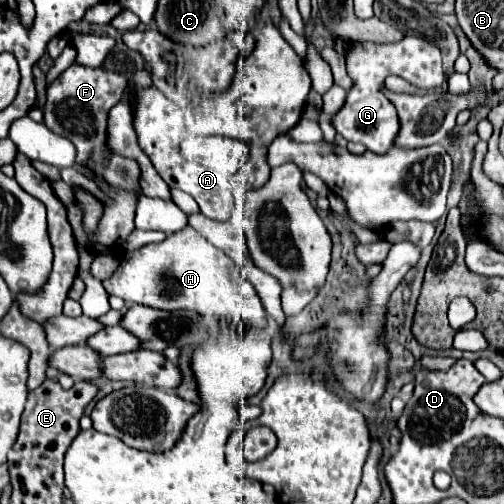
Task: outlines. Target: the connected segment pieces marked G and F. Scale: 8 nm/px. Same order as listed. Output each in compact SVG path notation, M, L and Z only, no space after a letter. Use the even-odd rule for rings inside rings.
M406 36L394 44L350 42L346 52L346 70L352 78L352 88L344 106L332 116L332 126L348 142L360 142L372 152L386 152L398 134L398 116L394 104L382 94L382 84L388 76L400 76L416 88L440 88L444 84L440 50L416 36Z
M72 64L46 88L44 124L54 134L68 138L76 146L77 160L80 164L88 164L114 186L122 186L126 190L136 190L138 176L140 176L138 164L130 158L106 154L108 110L124 96L126 86L128 86L128 80L122 72L104 70L104 68L84 68L84 66ZM62 102L64 102L64 122L62 122L62 112L60 112Z

